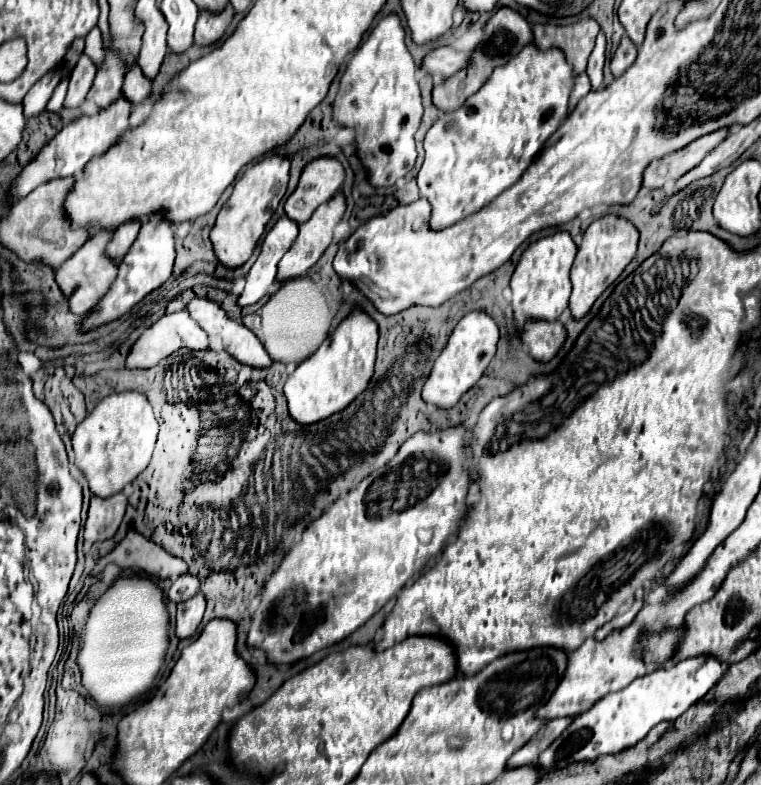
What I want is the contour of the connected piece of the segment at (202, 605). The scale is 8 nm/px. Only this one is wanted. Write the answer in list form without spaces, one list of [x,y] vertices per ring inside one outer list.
[[[196,593],[192,599],[178,603],[178,613],[176,613],[176,635],[178,639],[192,637],[202,621],[206,609],[206,599],[202,593]]]

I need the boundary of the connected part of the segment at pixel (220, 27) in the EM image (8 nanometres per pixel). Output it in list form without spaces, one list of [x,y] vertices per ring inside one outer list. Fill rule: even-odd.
[[[232,3],[226,5],[226,9],[222,11],[200,11],[200,19],[196,23],[196,31],[194,31],[194,39],[200,45],[210,45],[214,41],[218,41],[224,31],[228,29],[228,25],[234,19],[234,7]]]

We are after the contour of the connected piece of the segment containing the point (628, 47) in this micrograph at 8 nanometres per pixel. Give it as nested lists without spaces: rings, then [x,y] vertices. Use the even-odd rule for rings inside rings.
[[[622,37],[616,53],[614,53],[614,59],[610,63],[610,69],[614,73],[614,77],[622,75],[628,67],[632,67],[632,63],[636,61],[636,47],[630,43],[630,39]]]

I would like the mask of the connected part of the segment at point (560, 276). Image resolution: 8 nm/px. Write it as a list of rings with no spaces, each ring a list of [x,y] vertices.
[[[560,231],[560,233],[552,233],[548,237],[542,237],[524,249],[524,253],[520,255],[520,261],[514,269],[512,281],[510,281],[514,323],[516,323],[518,333],[522,331],[522,325],[528,319],[554,321],[568,307],[570,267],[572,267],[574,255],[576,255],[576,243],[572,241],[572,235],[568,231]]]

